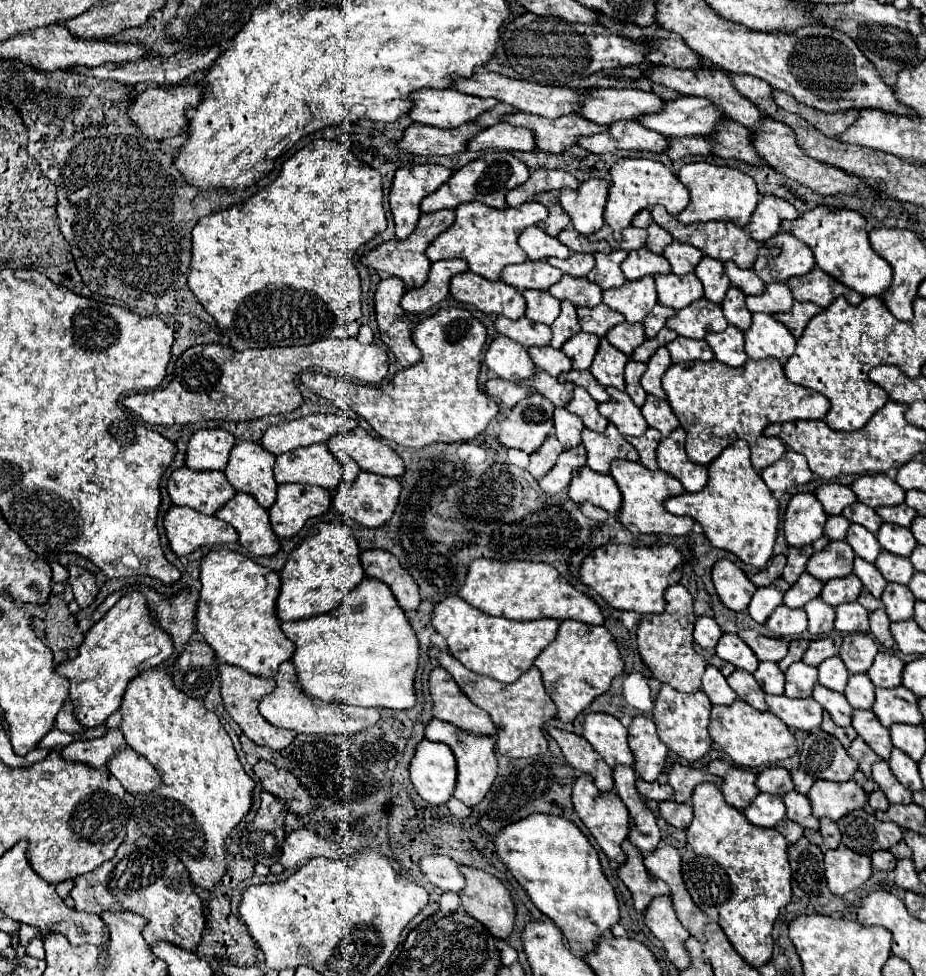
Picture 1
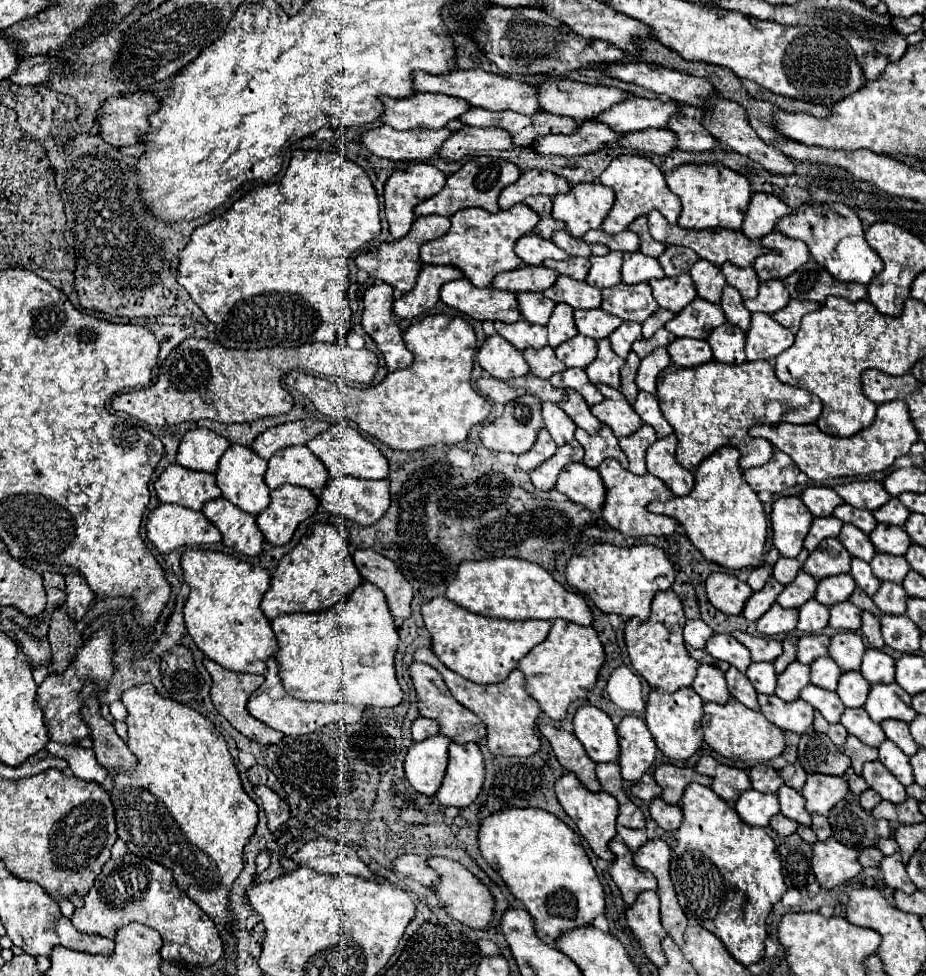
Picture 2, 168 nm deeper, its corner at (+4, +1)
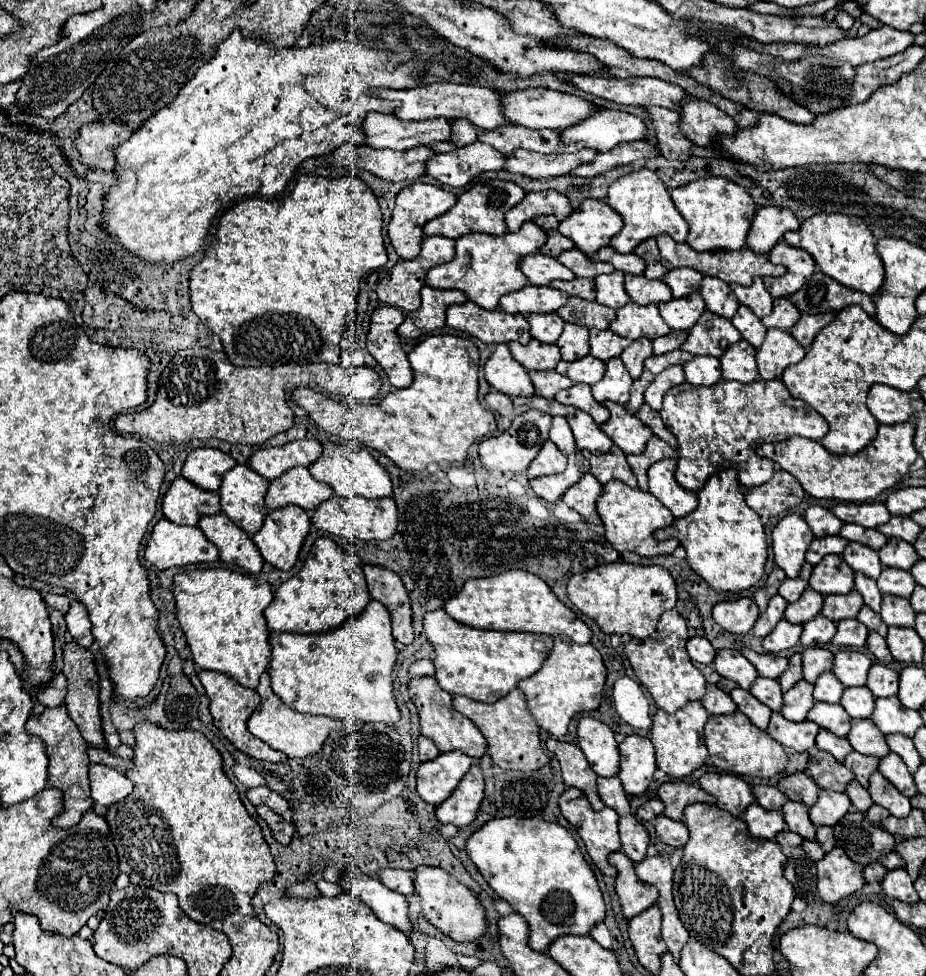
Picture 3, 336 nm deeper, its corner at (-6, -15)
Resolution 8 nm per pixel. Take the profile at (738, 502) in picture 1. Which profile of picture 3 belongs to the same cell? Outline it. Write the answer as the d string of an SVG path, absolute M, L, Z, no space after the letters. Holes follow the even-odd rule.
M719 470L715 472L707 484L699 490L699 506L683 516L673 520L671 526L657 530L655 538L657 540L665 540L665 538L677 538L681 542L681 546L687 550L687 562L691 564L691 568L715 590L723 590L723 592L741 592L747 590L751 586L755 586L763 574L765 574L765 562L767 562L767 534L765 528L761 524L759 514L747 506L745 496L741 492L741 484L737 480L737 470Z

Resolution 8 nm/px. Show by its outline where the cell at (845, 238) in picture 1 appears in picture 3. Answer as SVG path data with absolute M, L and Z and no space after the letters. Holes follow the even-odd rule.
M819 214L801 224L797 232L787 232L785 242L807 250L823 274L839 280L839 284L873 296L885 282L883 262L875 250L875 238L863 220L843 214Z

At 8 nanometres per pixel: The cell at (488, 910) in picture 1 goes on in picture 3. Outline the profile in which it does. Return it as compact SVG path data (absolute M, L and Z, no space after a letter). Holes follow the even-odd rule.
M417 868L415 890L421 896L421 908L425 918L455 942L473 942L487 932L487 916L481 900L475 898L475 894L465 884L447 874L443 868Z

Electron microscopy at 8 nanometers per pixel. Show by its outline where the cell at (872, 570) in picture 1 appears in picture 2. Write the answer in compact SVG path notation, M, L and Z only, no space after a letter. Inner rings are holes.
M853 558L853 560L851 560L851 576L853 576L853 580L857 582L857 586L863 588L869 596L873 596L873 594L879 590L879 584L881 584L881 582L873 576L871 566L869 566L867 562Z

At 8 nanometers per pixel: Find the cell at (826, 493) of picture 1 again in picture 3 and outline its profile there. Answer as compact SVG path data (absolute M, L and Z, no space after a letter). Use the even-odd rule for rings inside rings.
M809 506L803 518L807 520L809 528L817 538L837 534L843 526L843 522L829 508L823 508L823 506Z

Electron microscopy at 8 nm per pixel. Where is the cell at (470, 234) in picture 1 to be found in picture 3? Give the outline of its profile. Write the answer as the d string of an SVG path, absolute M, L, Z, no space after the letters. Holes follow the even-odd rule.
M525 222L517 232L507 232L503 236L491 236L479 232L461 236L455 246L457 250L455 258L443 266L433 266L427 272L427 284L443 290L461 290L467 294L469 300L473 300L481 308L495 310L503 294L527 286L527 278L521 272L519 264L527 254L537 252L545 244L545 240L547 234L535 222Z

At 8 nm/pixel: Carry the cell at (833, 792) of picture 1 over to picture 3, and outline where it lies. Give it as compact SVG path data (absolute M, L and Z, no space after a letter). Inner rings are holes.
M821 790L819 800L813 808L809 808L809 818L815 826L835 826L849 810L851 800L845 792Z

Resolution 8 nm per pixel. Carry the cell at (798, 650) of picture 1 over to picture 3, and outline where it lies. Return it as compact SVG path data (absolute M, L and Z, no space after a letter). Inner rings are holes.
M793 654L789 658L789 668L779 678L783 692L787 692L789 688L793 688L801 678L803 678L803 672L801 672L801 654Z

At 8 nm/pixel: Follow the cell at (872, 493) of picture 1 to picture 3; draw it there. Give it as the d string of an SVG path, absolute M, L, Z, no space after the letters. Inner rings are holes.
M847 502L847 504L837 504L833 508L833 514L837 518L841 518L843 522L853 522L853 524L859 524L863 528L877 528L877 526L885 524L891 518L887 506L881 504L881 502L861 502L861 504Z

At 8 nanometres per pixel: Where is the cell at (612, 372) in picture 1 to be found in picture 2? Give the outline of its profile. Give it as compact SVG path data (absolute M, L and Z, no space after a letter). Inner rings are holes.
M607 338L597 342L599 352L597 358L585 368L589 380L593 384L607 384L611 388L619 388L619 370L625 364L623 358L619 358L613 350Z

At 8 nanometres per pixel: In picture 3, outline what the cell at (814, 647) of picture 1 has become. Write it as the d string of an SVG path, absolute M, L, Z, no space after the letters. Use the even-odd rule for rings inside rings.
M805 648L803 650L803 676L807 682L815 682L823 672L831 672L833 654L825 648Z

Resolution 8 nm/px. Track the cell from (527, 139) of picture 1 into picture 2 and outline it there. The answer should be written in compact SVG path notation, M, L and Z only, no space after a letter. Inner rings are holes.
M463 126L457 130L445 144L437 150L437 154L447 162L459 162L465 154L483 152L483 150L511 150L513 140L509 132L501 128L473 128Z

